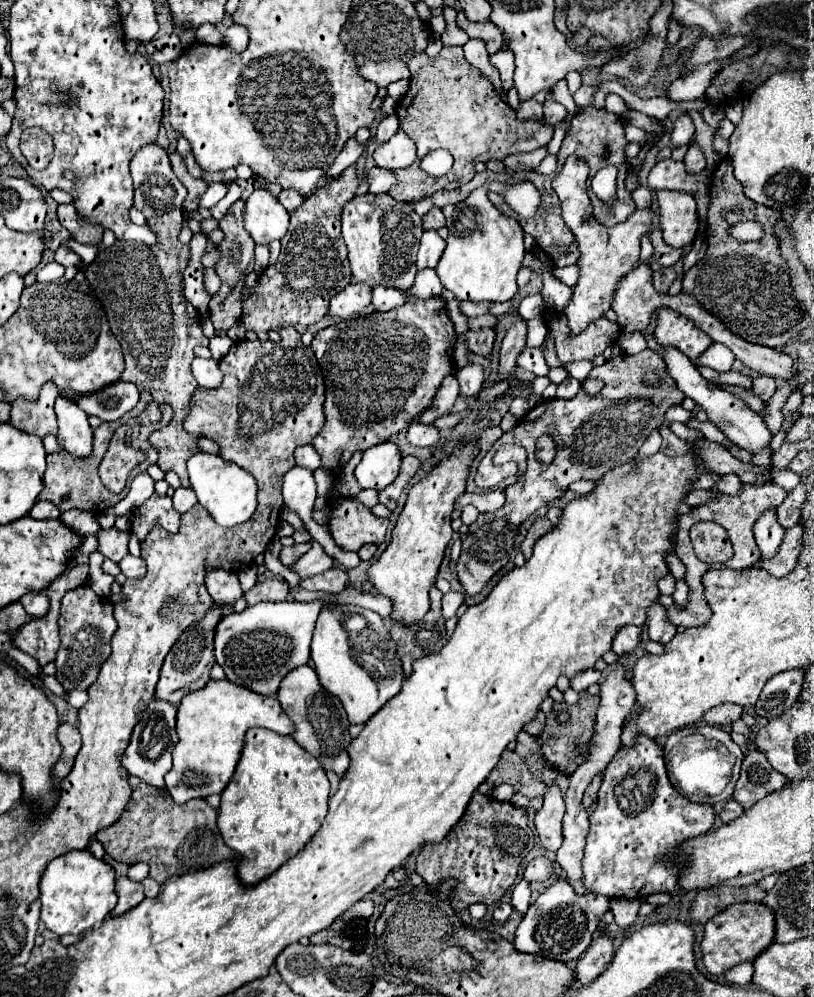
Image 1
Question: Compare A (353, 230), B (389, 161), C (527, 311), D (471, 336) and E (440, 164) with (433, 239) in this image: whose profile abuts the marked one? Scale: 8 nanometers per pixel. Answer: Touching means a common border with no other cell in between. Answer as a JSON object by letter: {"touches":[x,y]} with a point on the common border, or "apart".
{"A":{"touches":[417,251]},"B":"apart","C":"apart","D":"apart","E":"apart"}

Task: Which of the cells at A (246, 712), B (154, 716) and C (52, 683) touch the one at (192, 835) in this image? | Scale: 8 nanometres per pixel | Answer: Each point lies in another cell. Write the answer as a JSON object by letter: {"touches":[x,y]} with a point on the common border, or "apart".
{"A":{"touches":[181,803]},"B":{"touches":[146,782]},"C":"apart"}

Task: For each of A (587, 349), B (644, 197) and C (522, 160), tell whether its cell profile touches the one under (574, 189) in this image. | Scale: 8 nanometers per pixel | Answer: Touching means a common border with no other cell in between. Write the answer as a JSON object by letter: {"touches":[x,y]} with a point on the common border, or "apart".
{"A":{"touches":[583,329]},"B":{"touches":[643,208]},"C":"apart"}

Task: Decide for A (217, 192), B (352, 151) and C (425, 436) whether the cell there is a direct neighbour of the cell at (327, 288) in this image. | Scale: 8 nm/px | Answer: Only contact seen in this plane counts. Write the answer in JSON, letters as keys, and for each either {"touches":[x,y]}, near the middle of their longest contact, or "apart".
{"A":"apart","B":{"touches":[340,172]},"C":"apart"}

